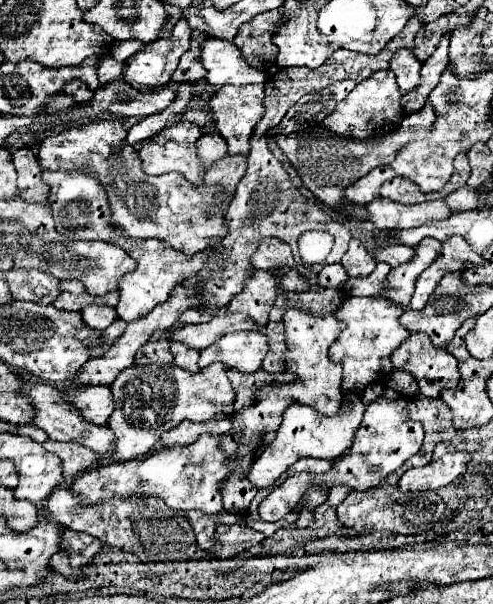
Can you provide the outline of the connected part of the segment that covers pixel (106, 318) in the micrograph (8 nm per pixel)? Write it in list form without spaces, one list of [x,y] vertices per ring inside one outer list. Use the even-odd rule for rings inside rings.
[[[91,304],[87,308],[81,310],[81,316],[83,316],[83,322],[95,330],[105,330],[115,318],[115,308],[111,306],[105,306],[105,304]]]

